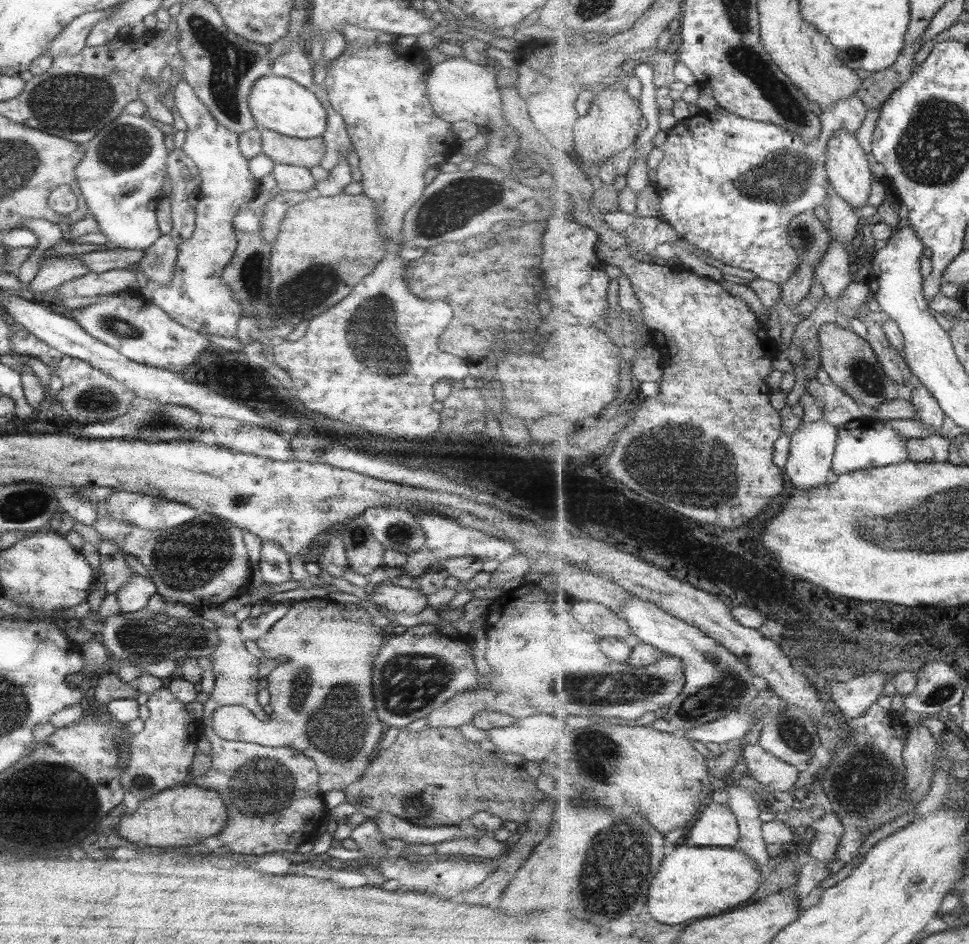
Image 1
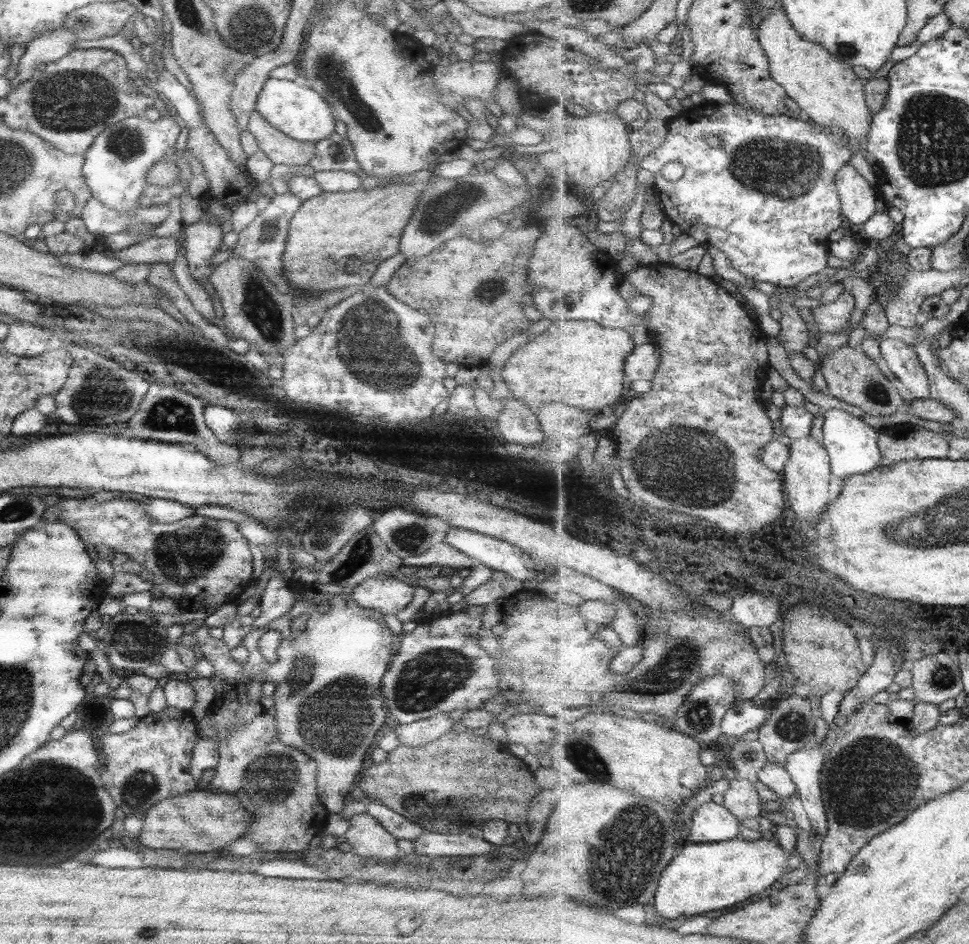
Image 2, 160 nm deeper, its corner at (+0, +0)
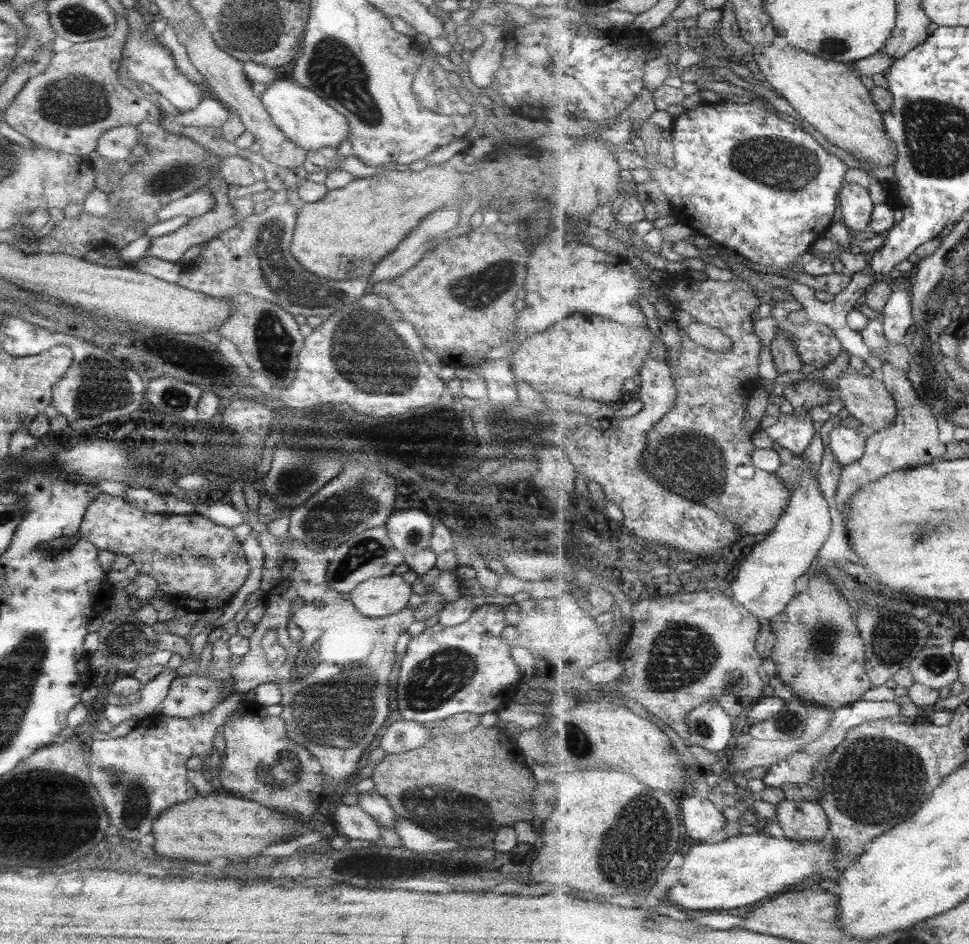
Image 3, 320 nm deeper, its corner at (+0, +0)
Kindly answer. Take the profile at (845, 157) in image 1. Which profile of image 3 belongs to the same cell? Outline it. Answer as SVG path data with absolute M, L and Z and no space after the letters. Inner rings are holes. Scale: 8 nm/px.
M845 182L840 190L840 212L850 230L867 231L872 224L875 205L867 187L860 184Z

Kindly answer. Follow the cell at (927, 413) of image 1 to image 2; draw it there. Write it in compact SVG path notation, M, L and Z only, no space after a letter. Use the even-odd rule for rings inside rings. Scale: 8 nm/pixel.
M879 339L881 357L894 377L917 399L929 398L929 376L913 345L898 339Z

